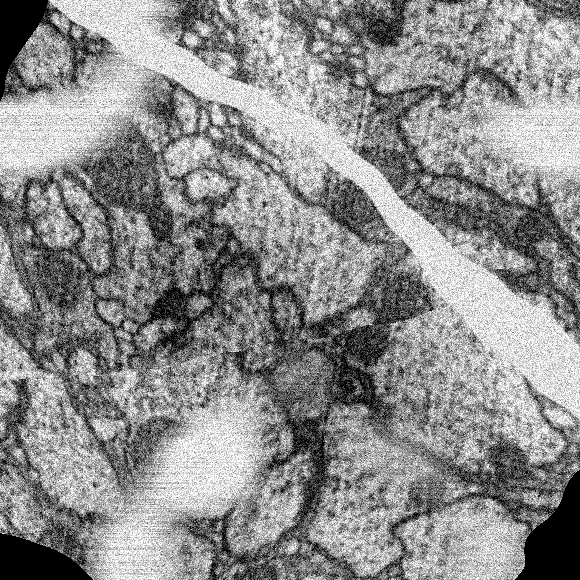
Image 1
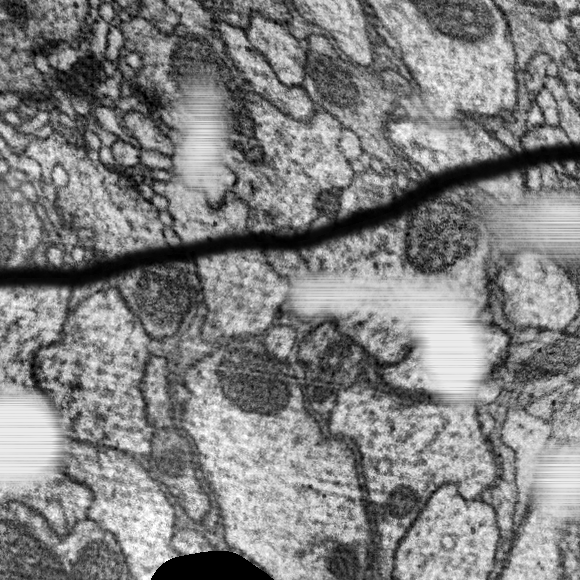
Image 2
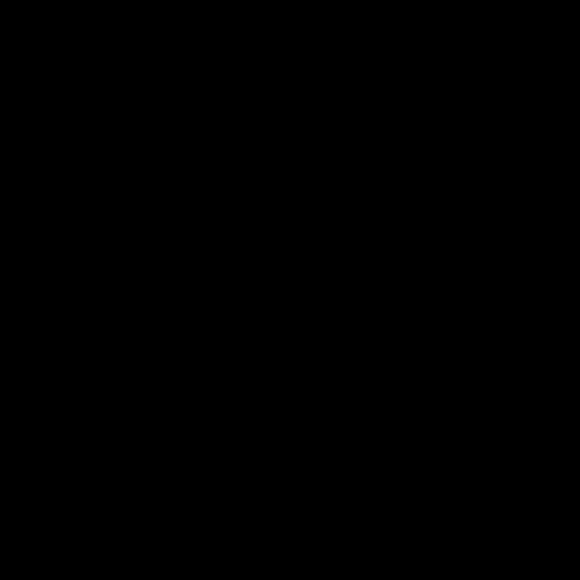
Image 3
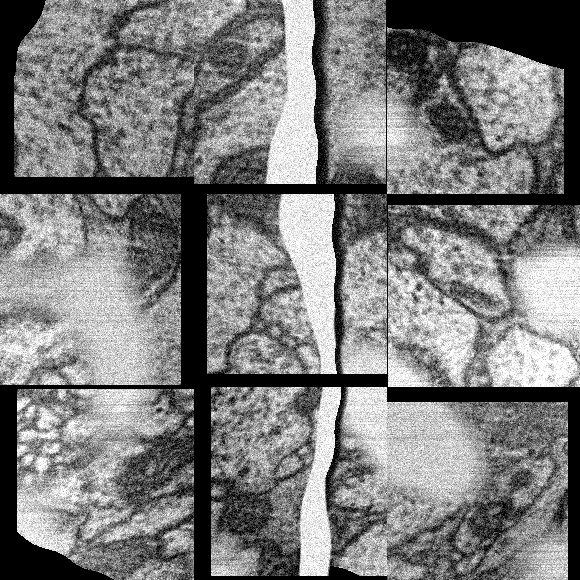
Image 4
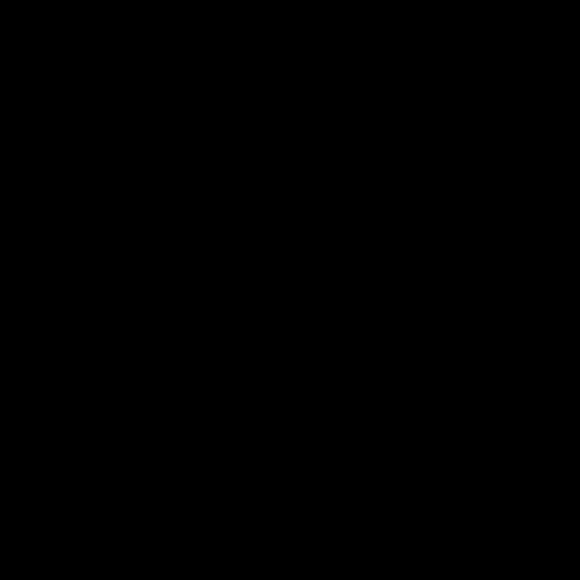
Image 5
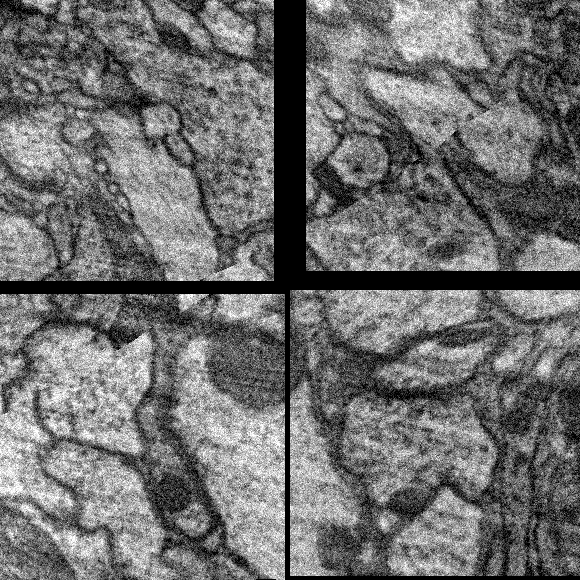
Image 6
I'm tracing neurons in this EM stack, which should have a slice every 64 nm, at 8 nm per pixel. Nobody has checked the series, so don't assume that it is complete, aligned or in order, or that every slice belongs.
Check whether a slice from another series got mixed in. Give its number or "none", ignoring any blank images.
none

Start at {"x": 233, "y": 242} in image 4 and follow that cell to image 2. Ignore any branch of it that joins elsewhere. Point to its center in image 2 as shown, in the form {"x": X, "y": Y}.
{"x": 242, "y": 296}

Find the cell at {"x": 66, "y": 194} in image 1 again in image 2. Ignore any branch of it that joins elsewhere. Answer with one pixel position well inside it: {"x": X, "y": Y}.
{"x": 293, "y": 101}

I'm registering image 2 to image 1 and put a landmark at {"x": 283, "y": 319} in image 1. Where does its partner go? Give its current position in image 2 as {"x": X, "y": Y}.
{"x": 298, "y": 260}

